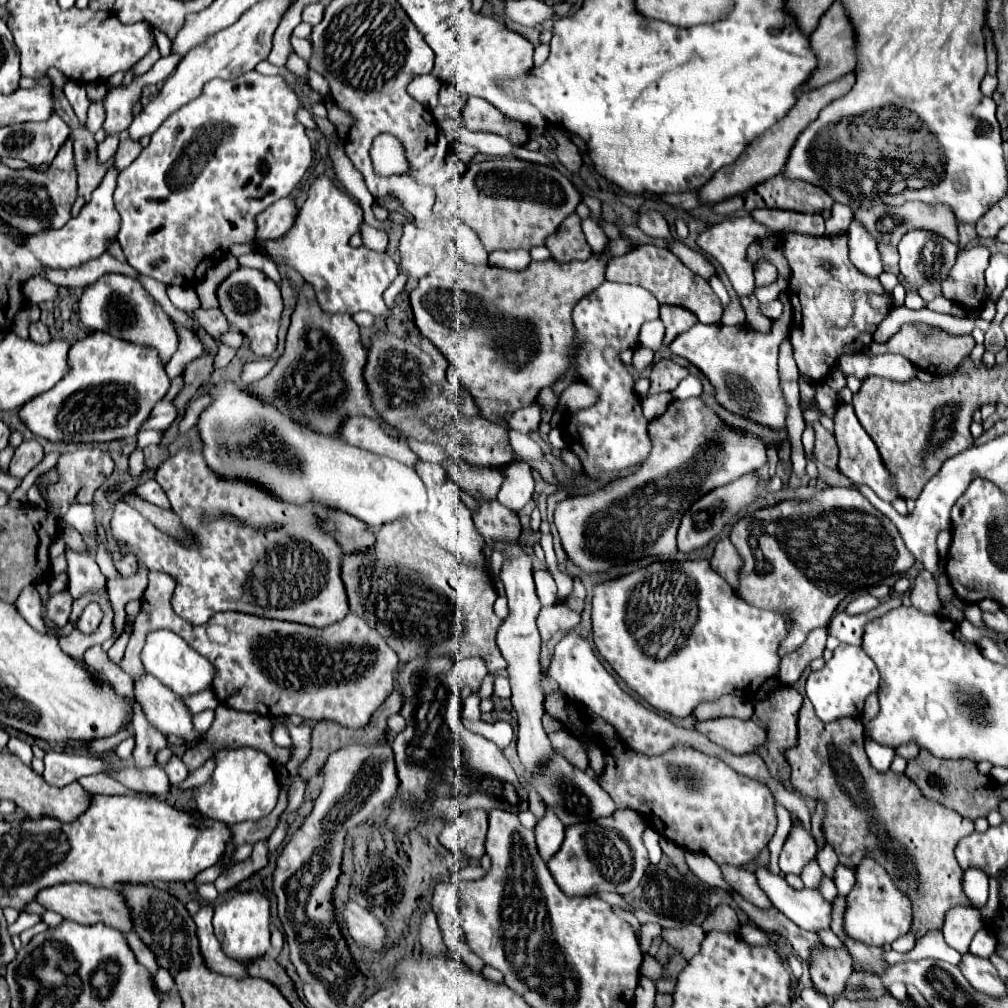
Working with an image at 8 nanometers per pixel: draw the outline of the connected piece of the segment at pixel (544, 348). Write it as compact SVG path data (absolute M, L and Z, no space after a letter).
M620 234L618 238L608 240L602 256L572 262L530 262L530 266L520 272L496 266L474 266L462 260L444 262L438 270L420 278L418 286L410 294L416 326L456 368L464 388L474 396L482 416L508 428L508 424L500 418L504 412L514 412L532 404L544 386L552 386L560 374L574 366L574 354L570 354L570 350L576 348L572 310L586 294L594 292L606 280L606 264L616 256L628 254L634 246L638 246L638 242Z

